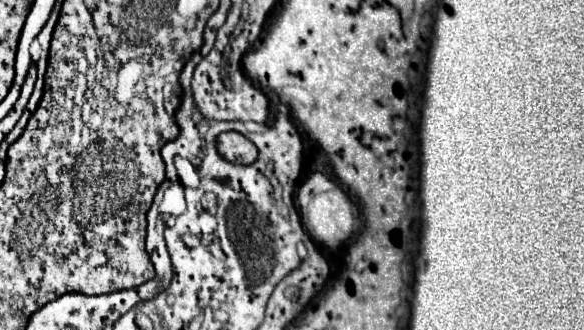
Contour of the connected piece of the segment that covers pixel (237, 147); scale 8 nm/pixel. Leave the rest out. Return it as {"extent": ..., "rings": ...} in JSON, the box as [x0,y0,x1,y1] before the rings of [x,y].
{"extent":[217,131,257,165],"rings":[[[225,131],[217,137],[217,151],[239,165],[249,165],[257,159],[257,147],[237,131]]]}

